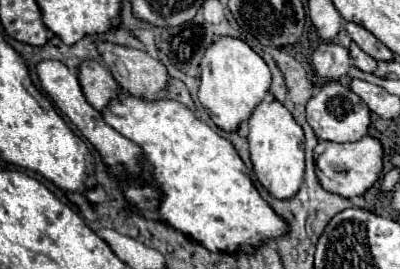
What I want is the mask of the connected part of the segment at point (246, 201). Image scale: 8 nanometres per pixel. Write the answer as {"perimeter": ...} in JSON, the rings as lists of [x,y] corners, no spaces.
{"perimeter":[[[120,91],[102,111],[102,117],[142,147],[144,159],[152,167],[146,177],[160,183],[164,191],[158,213],[170,227],[192,237],[208,251],[256,251],[262,239],[286,235],[286,219],[274,215],[274,209],[250,183],[246,165],[234,145],[196,119],[186,105],[174,99],[144,101]]]}

